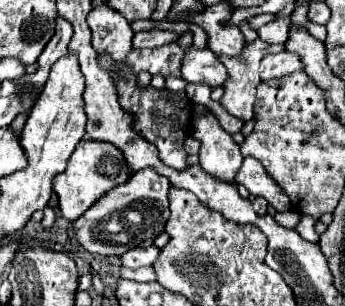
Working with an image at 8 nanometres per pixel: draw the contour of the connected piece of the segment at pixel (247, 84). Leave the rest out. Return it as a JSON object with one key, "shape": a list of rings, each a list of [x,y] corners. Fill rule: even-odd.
{"shape":[[[261,39],[245,45],[247,59],[221,59],[229,71],[229,83],[225,83],[225,95],[221,105],[235,117],[249,121],[249,115],[254,115],[258,78],[258,67],[261,59],[269,53],[285,51],[285,45],[269,45]]]}

